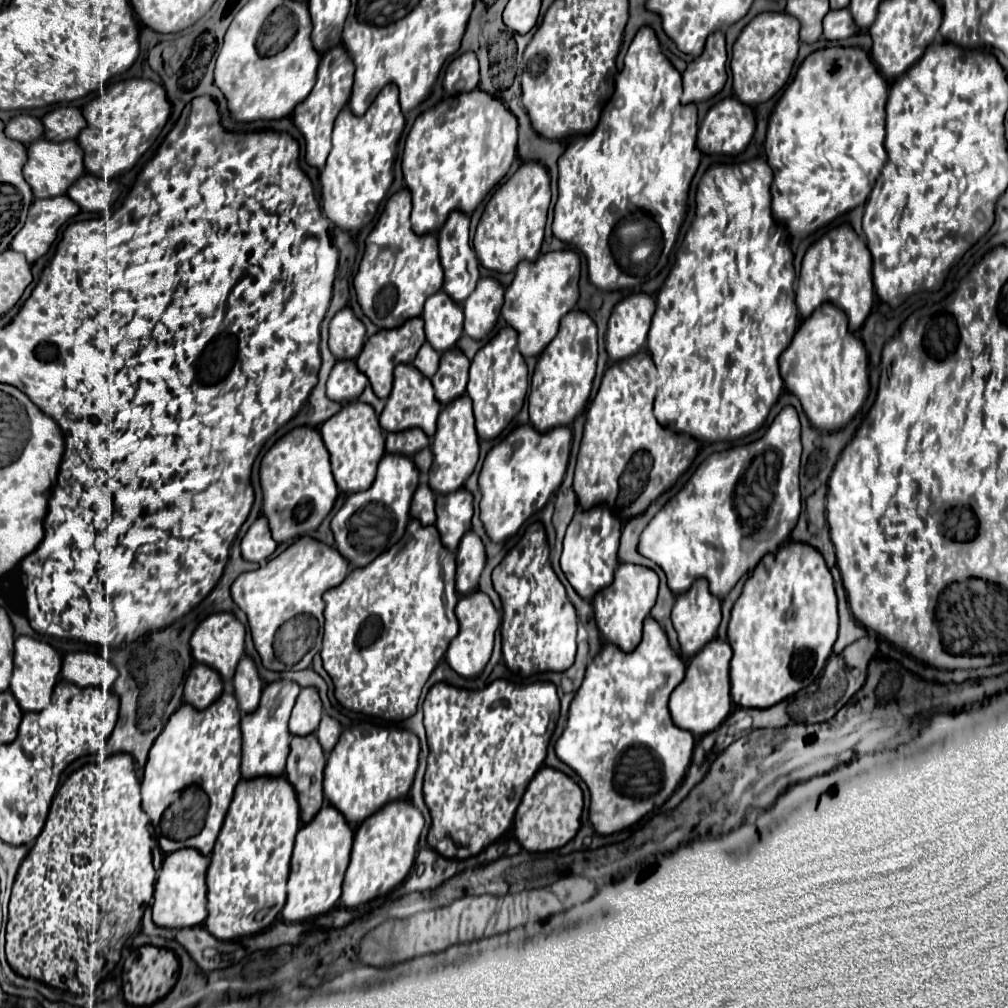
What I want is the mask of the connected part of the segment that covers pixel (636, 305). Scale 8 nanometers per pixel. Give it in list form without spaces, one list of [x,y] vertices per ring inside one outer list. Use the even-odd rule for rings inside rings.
[[[634,293],[614,307],[606,333],[606,351],[612,361],[622,361],[642,349],[654,309],[656,301],[646,293]]]

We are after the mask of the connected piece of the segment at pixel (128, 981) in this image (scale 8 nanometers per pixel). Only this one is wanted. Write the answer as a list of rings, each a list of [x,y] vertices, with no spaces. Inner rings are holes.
[[[144,945],[136,965],[122,975],[122,993],[134,1007],[150,1007],[164,999],[178,979],[178,959],[168,949]]]

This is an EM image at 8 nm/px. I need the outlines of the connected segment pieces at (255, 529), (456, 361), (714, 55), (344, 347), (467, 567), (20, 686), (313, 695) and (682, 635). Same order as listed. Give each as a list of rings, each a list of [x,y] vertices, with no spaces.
[[[258,517],[252,523],[252,527],[244,535],[240,547],[242,547],[242,557],[246,561],[254,561],[254,563],[268,559],[276,551],[276,541],[270,535],[266,517]]]
[[[458,347],[442,353],[440,369],[432,377],[436,399],[442,405],[454,401],[456,397],[460,397],[466,391],[468,367],[470,367],[470,361]]]
[[[716,31],[708,37],[704,53],[688,65],[682,79],[684,105],[708,101],[722,91],[726,83],[726,43],[722,31]]]
[[[344,307],[330,321],[330,351],[336,359],[356,359],[366,341],[364,323],[352,313],[350,307]]]
[[[468,531],[456,551],[456,591],[460,595],[476,591],[484,563],[484,545],[474,531]]]
[[[26,635],[16,639],[14,675],[10,681],[10,691],[14,693],[22,711],[42,711],[50,703],[52,689],[54,689],[58,675],[60,675],[60,667],[62,667],[62,659],[48,643],[36,641],[36,639],[26,637]]]
[[[306,687],[300,691],[296,705],[290,717],[290,733],[292,735],[310,735],[318,729],[322,715],[322,701],[314,687]]]
[[[694,581],[690,591],[676,597],[672,609],[672,623],[678,633],[682,653],[692,657],[710,643],[716,637],[720,619],[720,599],[710,593],[708,581]]]

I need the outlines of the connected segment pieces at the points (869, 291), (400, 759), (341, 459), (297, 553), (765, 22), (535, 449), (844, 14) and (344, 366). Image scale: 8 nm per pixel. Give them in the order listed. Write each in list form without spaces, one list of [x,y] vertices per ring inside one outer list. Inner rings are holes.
[[[850,225],[836,227],[828,231],[820,241],[816,241],[804,255],[802,271],[796,289],[796,305],[800,317],[806,319],[822,303],[834,303],[846,311],[850,321],[850,331],[860,331],[866,321],[872,303],[874,303],[874,285],[872,285],[872,259],[866,243],[854,233]]]
[[[369,722],[344,729],[324,768],[324,797],[350,825],[360,825],[386,803],[408,795],[418,767],[419,753],[420,741],[408,729],[378,727]]]
[[[352,401],[344,405],[342,411],[334,415],[334,419],[328,419],[320,427],[320,433],[330,453],[332,473],[338,483],[338,489],[344,493],[366,491],[374,483],[378,461],[384,455],[384,435],[382,435],[382,427],[378,425],[378,417],[374,409],[368,403]]]
[[[304,535],[304,537],[298,537],[286,551],[282,551],[278,557],[270,559],[260,569],[242,573],[234,581],[232,599],[248,617],[248,625],[252,631],[256,651],[260,653],[262,665],[266,669],[282,671],[282,663],[278,663],[278,659],[274,659],[274,651],[272,651],[274,633],[278,631],[278,627],[300,613],[314,615],[322,623],[324,621],[322,595],[324,595],[324,591],[340,585],[346,579],[348,571],[350,571],[350,567],[346,563],[346,559],[342,559],[342,555],[334,547],[328,547],[326,543],[320,543],[320,541]]]
[[[760,13],[754,17],[732,49],[732,77],[734,77],[734,93],[744,105],[758,105],[774,97],[790,79],[796,55],[798,55],[798,31],[800,21],[786,13]]]
[[[520,425],[488,451],[478,477],[482,493],[480,519],[494,543],[514,535],[536,507],[544,507],[560,487],[568,467],[570,441],[572,431],[568,427],[554,427],[546,433],[538,433],[532,425]]]
[[[838,9],[838,11],[830,11],[824,19],[824,37],[828,41],[838,41],[838,39],[846,39],[850,35],[856,33],[856,23],[850,15],[848,9]]]
[[[336,361],[334,371],[328,379],[328,399],[334,399],[338,403],[358,399],[364,387],[368,385],[368,377],[358,371],[354,361]]]

